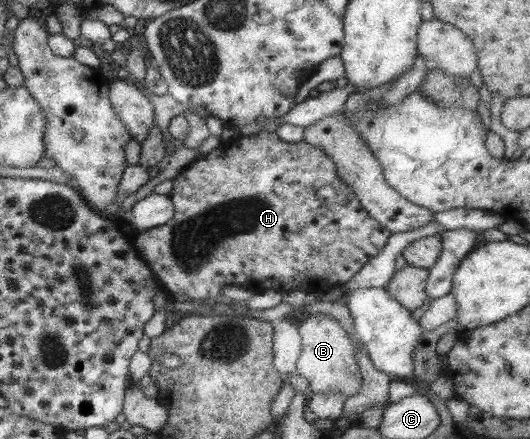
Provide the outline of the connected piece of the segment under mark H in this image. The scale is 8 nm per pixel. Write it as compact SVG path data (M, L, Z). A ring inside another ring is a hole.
M261 129L248 136L239 136L235 141L229 141L223 147L216 147L206 154L198 157L185 171L175 177L169 199L173 204L173 215L163 225L141 231L136 237L131 239L133 248L139 254L139 258L147 264L153 273L160 287L171 292L179 300L183 297L187 299L205 300L207 297L219 297L221 289L227 285L241 285L253 294L259 291L273 289L281 295L285 291L299 291L305 293L323 293L333 287L343 287L351 277L377 253L383 249L390 231L381 227L377 221L361 207L355 194L345 185L345 182L336 174L336 167L323 151L317 146L309 145L303 141L289 143L281 141L276 136L275 130Z

